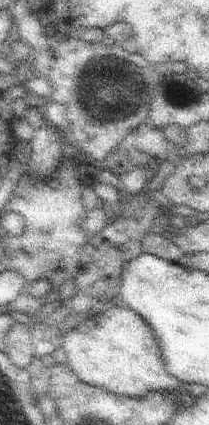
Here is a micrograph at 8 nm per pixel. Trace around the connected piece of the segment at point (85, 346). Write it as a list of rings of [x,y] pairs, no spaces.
[[[109,305],[101,315],[77,325],[65,335],[61,347],[67,353],[67,365],[79,381],[109,393],[141,399],[149,393],[173,393],[183,389],[183,383],[169,373],[151,325],[125,305]]]

